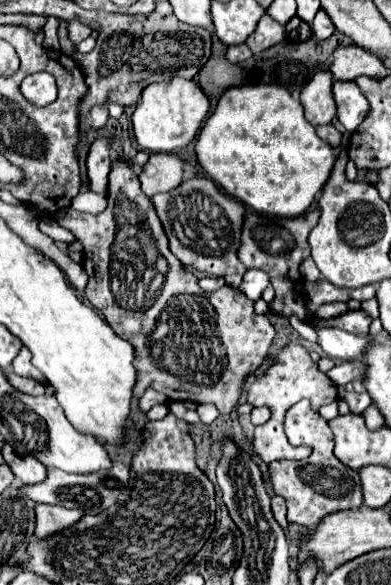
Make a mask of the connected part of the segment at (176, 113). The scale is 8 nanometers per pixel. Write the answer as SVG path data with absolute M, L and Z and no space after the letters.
M174 76L172 80L150 84L144 88L142 98L132 114L132 128L136 142L140 144L142 150L150 154L178 152L196 138L202 122L206 120L208 110L210 100L196 80L184 80L180 76Z

